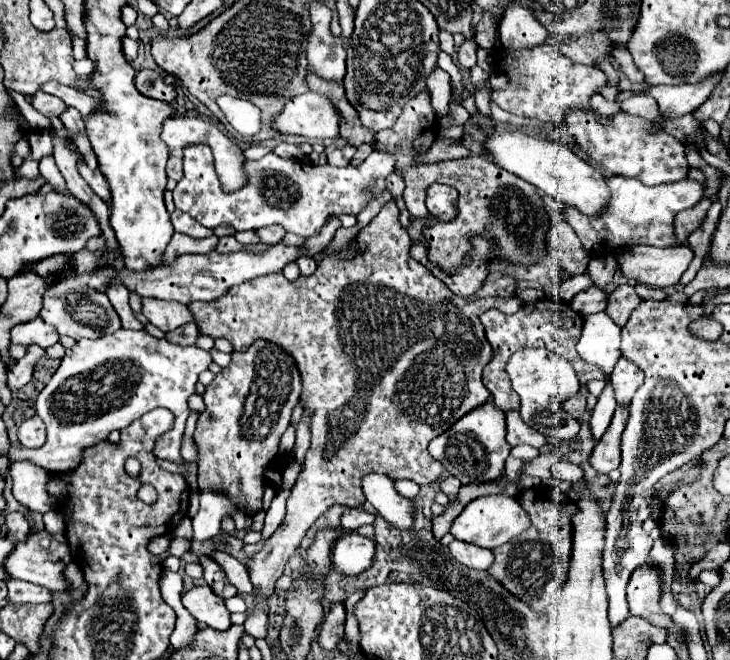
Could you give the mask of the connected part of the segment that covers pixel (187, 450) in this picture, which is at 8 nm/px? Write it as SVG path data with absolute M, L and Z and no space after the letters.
M191 413L185 425L185 433L183 433L183 449L181 449L181 457L185 461L197 461L197 447L193 443L193 431L195 431L195 423L197 423L197 413Z

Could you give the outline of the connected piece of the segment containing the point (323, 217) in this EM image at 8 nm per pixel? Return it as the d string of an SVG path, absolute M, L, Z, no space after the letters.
M189 145L183 153L183 171L185 177L173 189L175 207L189 213L203 227L215 229L227 223L235 227L235 231L247 231L281 225L285 231L311 237L321 231L331 215L359 215L359 211L385 189L385 177L395 171L395 157L385 151L373 151L357 167L331 167L313 165L307 159L281 159L275 153L267 153L257 161L245 163L249 183L243 189L223 193L215 175L211 149L207 145Z

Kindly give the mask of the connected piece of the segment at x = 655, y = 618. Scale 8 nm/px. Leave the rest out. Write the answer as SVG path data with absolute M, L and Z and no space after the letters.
M647 559L641 567L637 567L629 579L627 585L627 601L629 609L631 609L631 615L637 615L637 617L643 617L647 619L649 623L657 625L657 627L665 627L665 629L671 629L671 617L661 611L661 601L663 597L663 579L661 579L661 565L655 561L655 559Z

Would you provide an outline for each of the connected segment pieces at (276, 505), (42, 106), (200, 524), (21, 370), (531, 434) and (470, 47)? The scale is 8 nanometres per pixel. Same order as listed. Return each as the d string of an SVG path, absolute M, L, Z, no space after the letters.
M280 491L273 498L269 510L266 512L262 529L262 540L267 541L282 523L286 513L286 501L290 492Z
M37 91L33 95L33 107L47 117L61 117L61 113L67 111L67 105L59 97L53 97L53 95L47 95L41 91Z
M201 491L199 495L201 507L199 513L193 517L193 533L197 541L209 541L221 529L221 519L231 515L236 507L221 491Z
M29 345L27 355L25 355L23 359L19 359L19 361L15 363L15 367L9 369L9 373L7 373L7 385L9 385L11 391L13 391L13 389L21 389L23 385L27 385L27 383L31 381L31 377L33 377L33 367L35 367L37 359L43 357L43 353L45 353L45 351L43 351L39 345Z
M507 411L505 423L507 423L507 443L511 447L515 447L519 443L527 443L527 445L533 445L535 449L539 449L541 445L545 445L545 437L539 435L537 431L533 431L529 425L525 425L517 411Z
M475 39L465 41L465 43L457 49L457 63L459 63L461 67L465 67L465 69L471 69L471 67L477 63L477 55L475 55L475 51L477 51L477 43L475 43Z

